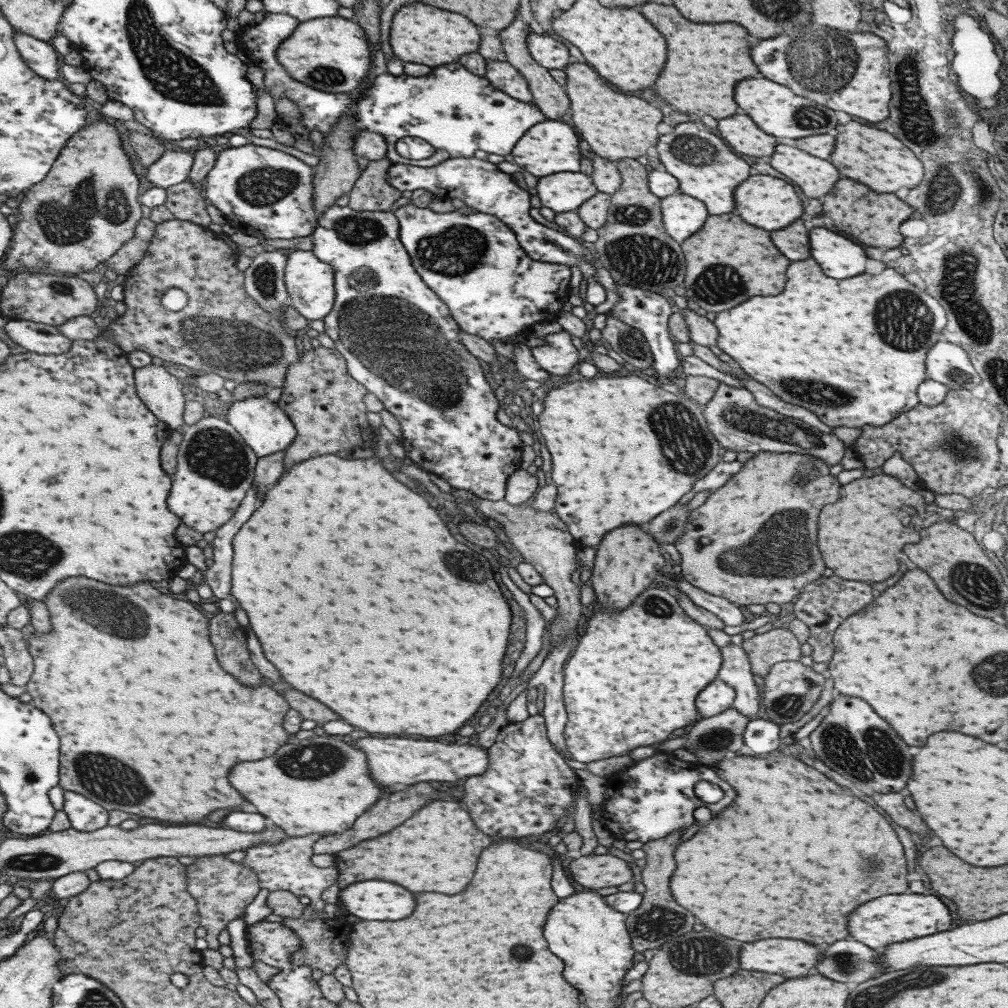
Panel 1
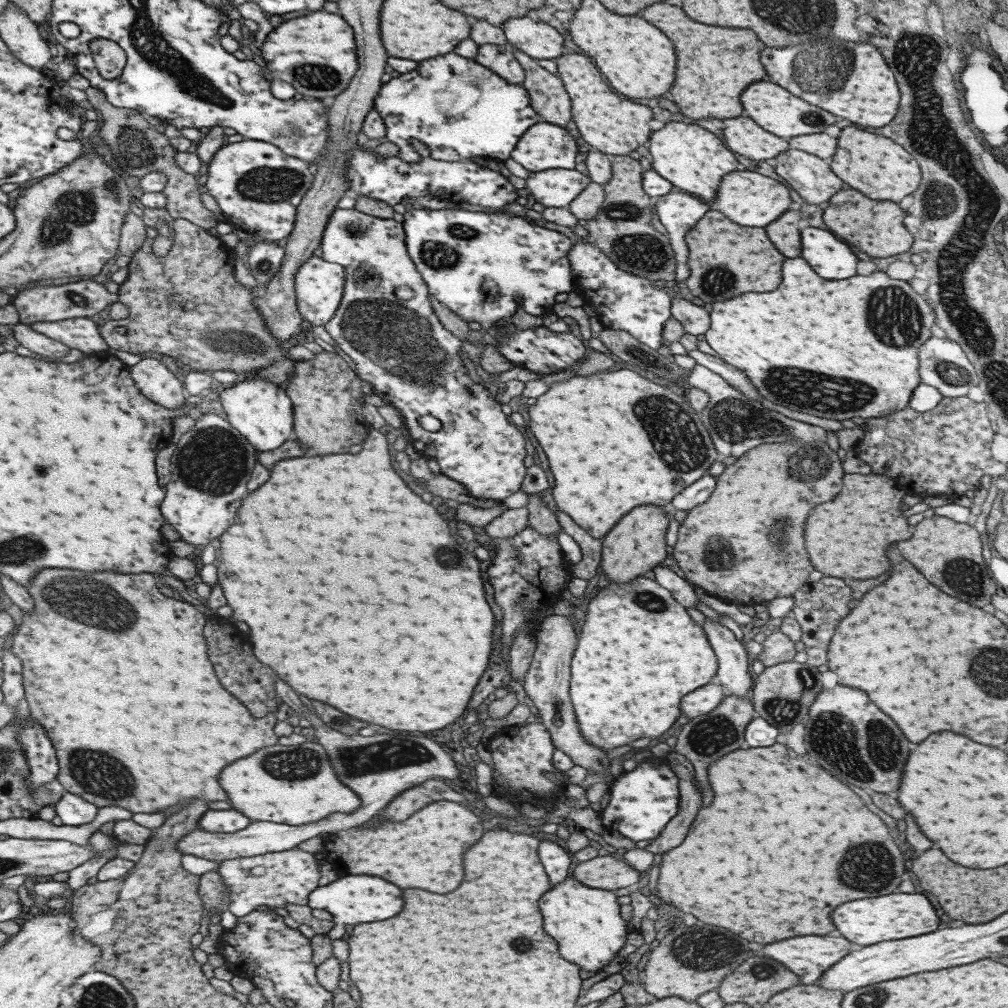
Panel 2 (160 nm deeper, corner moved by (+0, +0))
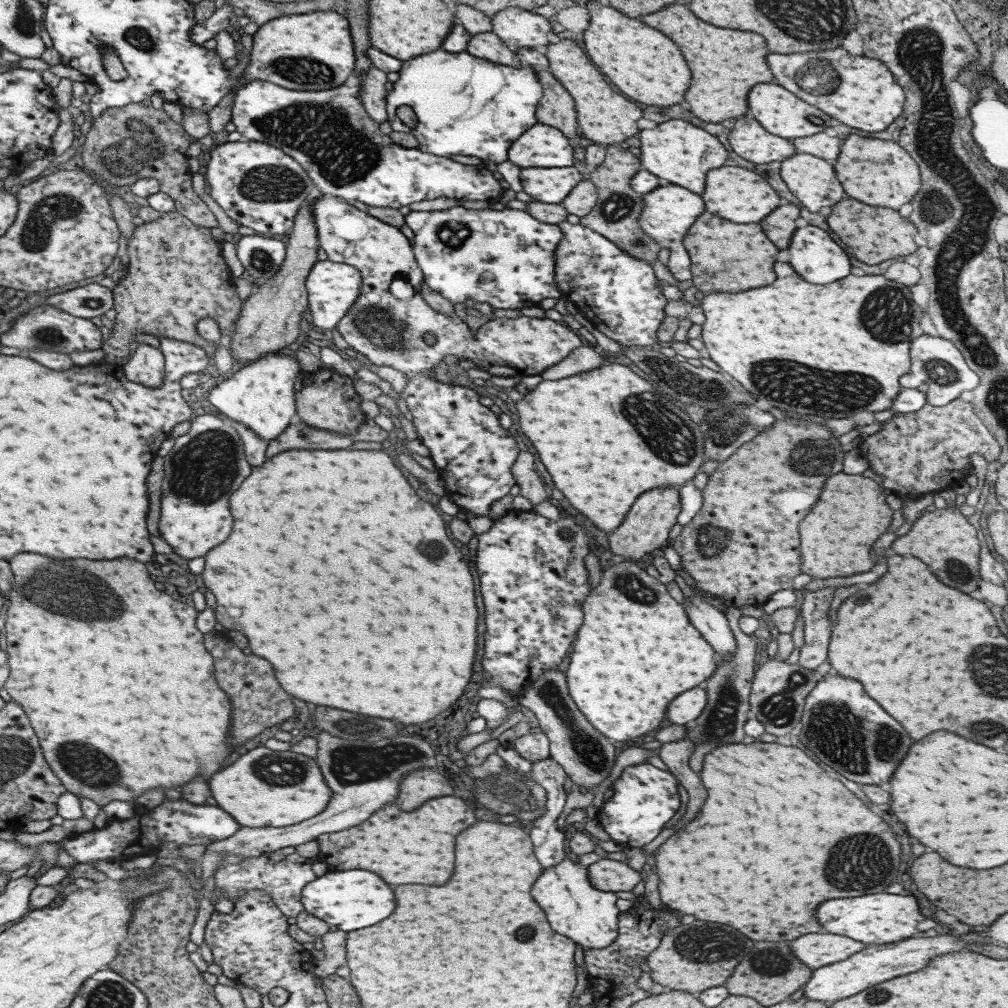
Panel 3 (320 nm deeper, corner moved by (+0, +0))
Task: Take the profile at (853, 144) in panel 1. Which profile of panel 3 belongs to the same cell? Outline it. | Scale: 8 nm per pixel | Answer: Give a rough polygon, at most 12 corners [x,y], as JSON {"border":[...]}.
{"border":[[847,136],[833,168],[873,207],[910,202],[917,164],[887,140]]}

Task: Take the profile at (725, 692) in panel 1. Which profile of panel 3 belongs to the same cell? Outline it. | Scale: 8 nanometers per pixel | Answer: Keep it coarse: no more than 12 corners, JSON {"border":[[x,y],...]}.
{"border":[[701,688],[681,692],[669,702],[665,718],[686,725],[703,712]]}

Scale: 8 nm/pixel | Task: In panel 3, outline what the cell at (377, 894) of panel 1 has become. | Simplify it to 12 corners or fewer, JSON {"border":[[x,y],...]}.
{"border":[[329,870],[305,883],[305,912],[345,934],[387,918],[373,872]]}

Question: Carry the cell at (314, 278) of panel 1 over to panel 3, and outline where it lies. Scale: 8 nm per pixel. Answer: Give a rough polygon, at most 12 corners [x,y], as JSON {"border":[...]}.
{"border":[[325,259],[305,279],[313,325],[335,328],[360,293],[359,271]]}

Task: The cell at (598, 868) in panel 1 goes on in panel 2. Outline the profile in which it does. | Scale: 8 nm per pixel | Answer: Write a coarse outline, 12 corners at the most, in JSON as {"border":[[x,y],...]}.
{"border":[[609,855],[576,865],[573,879],[606,891],[641,876]]}

